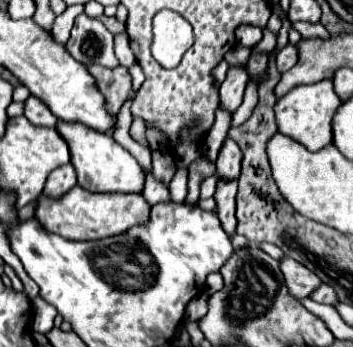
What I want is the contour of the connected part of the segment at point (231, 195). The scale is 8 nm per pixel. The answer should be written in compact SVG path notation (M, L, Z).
M220 183L216 187L216 207L218 207L218 217L222 221L222 229L228 235L236 233L236 191L238 183Z

